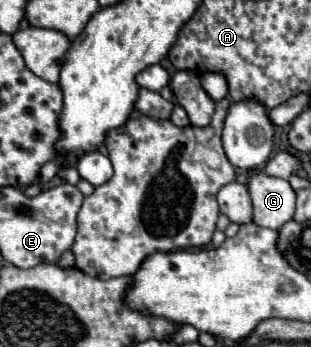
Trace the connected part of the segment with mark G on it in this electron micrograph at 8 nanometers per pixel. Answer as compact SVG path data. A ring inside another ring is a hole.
M255 173L247 183L253 199L253 223L267 229L279 229L293 219L295 191L289 181L271 177L267 173Z

